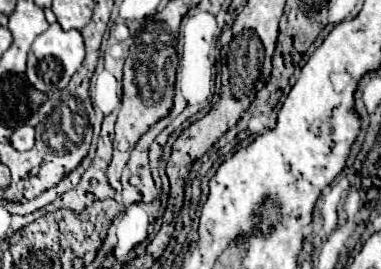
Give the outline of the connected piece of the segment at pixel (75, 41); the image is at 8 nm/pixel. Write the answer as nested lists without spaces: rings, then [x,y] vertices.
[[[58,23],[50,25],[48,31],[36,37],[28,55],[28,79],[38,91],[52,91],[52,89],[66,89],[72,75],[84,61],[84,41],[80,31],[64,31]]]

